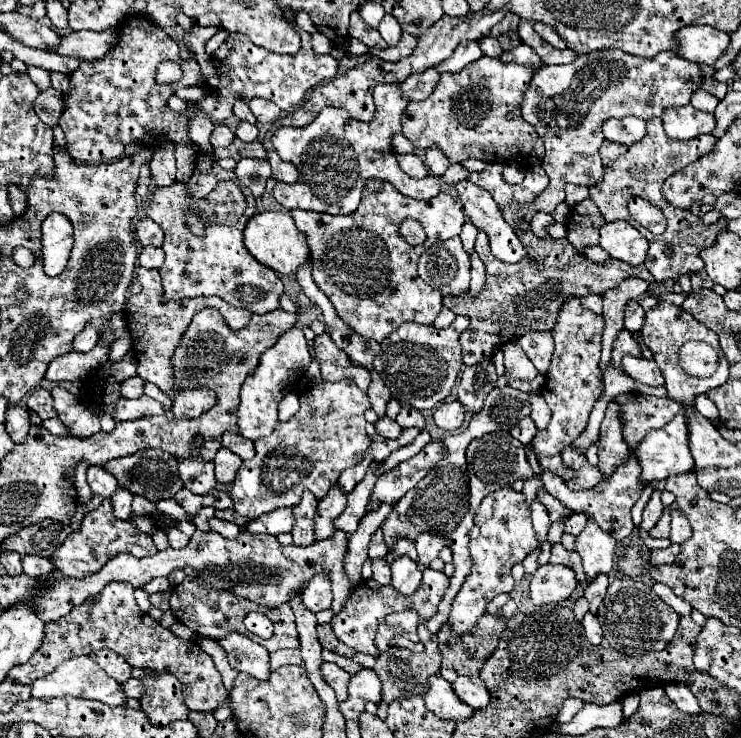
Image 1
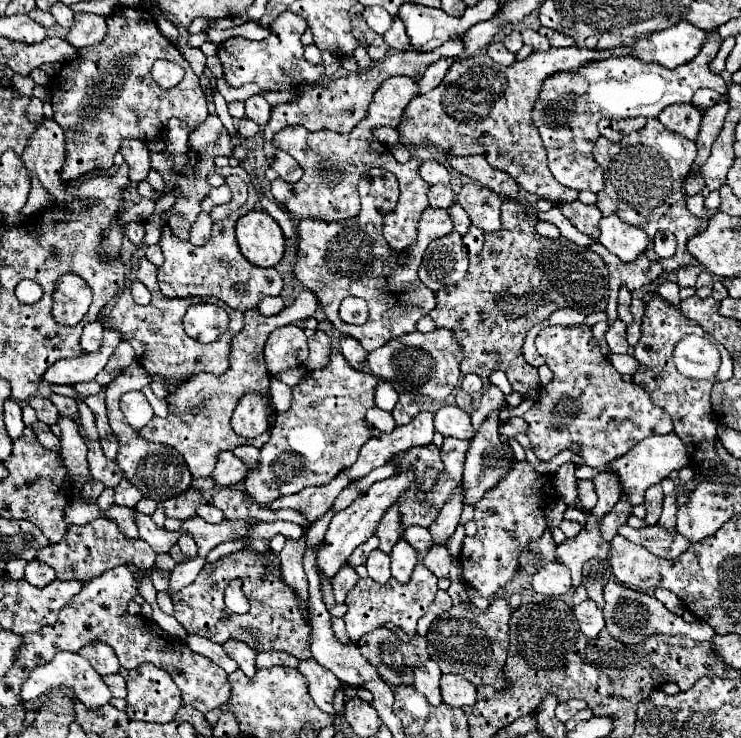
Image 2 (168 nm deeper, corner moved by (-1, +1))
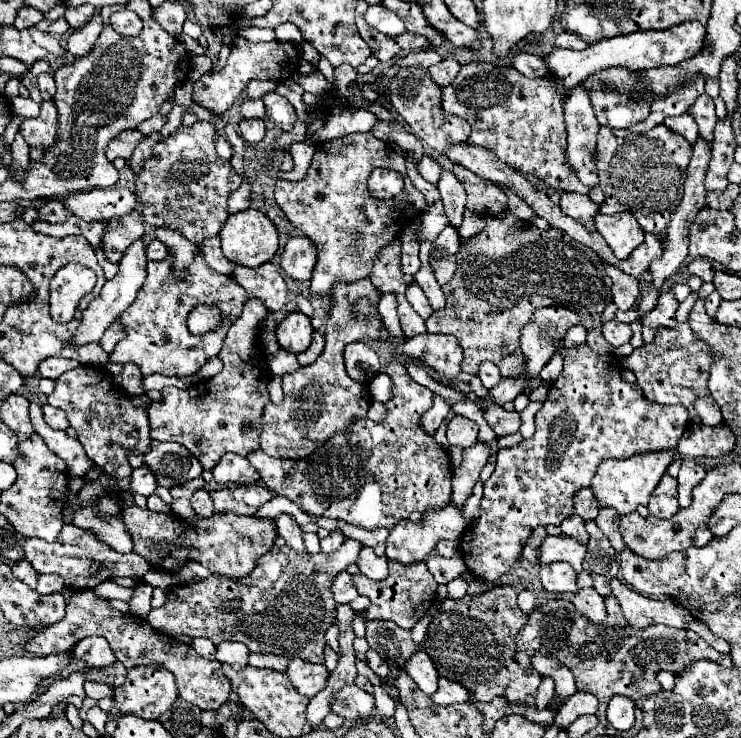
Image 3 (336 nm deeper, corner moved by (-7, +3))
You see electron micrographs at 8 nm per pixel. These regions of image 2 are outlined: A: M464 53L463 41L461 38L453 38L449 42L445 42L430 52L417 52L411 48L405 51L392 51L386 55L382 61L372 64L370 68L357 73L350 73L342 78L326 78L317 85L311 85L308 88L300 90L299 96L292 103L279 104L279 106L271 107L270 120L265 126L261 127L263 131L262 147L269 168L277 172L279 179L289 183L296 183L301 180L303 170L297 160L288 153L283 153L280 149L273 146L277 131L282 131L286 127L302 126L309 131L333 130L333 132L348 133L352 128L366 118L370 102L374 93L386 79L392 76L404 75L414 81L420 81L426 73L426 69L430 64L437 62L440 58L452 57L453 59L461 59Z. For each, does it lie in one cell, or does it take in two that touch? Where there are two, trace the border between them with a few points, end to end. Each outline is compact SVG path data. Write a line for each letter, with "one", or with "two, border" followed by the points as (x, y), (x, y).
A: one

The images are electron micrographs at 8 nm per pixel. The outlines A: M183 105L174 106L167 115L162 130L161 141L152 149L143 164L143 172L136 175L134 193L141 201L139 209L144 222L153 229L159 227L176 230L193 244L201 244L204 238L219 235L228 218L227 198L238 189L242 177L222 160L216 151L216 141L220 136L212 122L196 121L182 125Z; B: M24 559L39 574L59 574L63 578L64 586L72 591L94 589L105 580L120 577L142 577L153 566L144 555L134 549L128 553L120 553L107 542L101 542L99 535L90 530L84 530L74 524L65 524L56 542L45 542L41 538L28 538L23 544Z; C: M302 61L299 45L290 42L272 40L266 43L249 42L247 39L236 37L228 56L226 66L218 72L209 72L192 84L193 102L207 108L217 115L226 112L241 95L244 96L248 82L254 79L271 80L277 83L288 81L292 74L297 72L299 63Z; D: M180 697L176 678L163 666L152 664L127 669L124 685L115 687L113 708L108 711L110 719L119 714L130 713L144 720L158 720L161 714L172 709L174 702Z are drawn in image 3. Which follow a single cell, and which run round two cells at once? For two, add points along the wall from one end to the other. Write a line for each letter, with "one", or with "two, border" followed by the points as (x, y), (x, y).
A: two, border (182, 125), (171, 133), (161, 139)
B: one
C: one
D: one

